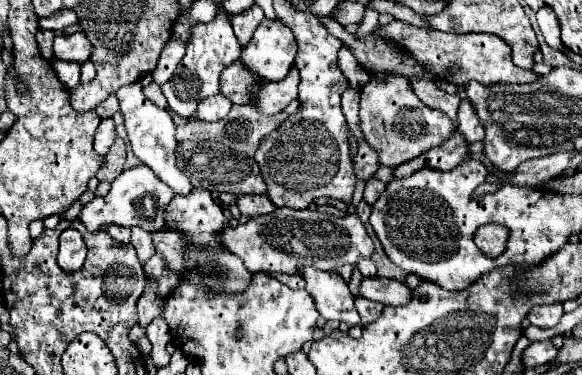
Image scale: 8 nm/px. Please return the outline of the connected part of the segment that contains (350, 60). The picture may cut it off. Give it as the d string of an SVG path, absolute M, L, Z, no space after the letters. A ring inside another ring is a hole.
M341 47L341 51L339 51L339 67L341 67L343 75L349 79L353 89L361 89L363 83L367 81L367 71L357 63L355 55L347 47Z

